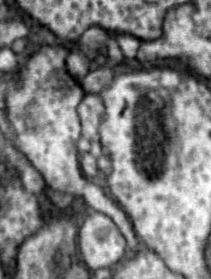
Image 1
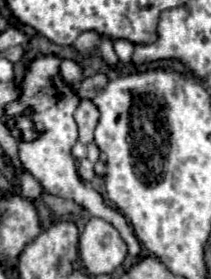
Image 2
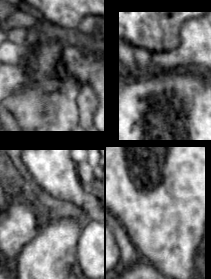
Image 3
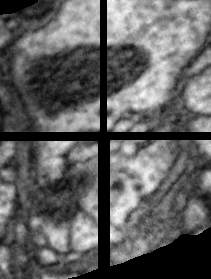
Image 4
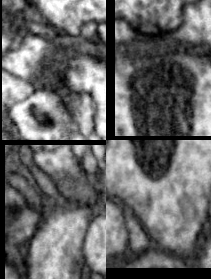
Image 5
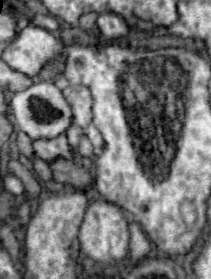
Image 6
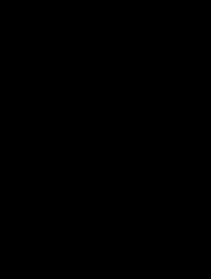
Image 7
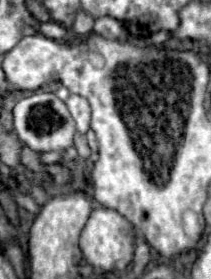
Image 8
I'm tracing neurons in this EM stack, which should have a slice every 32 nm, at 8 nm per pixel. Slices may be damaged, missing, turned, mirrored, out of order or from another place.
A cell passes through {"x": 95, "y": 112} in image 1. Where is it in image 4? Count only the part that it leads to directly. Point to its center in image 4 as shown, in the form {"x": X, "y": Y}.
{"x": 79, "y": 153}

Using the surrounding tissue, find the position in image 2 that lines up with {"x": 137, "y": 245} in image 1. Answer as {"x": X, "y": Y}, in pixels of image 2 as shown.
{"x": 138, "y": 249}

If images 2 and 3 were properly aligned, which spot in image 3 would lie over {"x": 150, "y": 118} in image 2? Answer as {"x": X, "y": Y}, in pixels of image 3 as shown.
{"x": 167, "y": 126}

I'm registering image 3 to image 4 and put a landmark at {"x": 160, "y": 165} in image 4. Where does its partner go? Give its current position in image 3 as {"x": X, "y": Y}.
{"x": 50, "y": 178}

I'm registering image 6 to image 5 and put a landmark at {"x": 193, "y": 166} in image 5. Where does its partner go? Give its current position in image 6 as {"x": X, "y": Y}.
{"x": 193, "y": 171}

